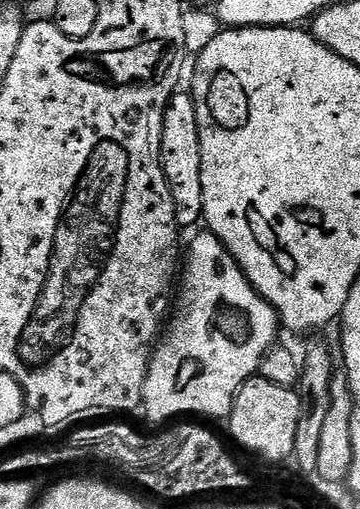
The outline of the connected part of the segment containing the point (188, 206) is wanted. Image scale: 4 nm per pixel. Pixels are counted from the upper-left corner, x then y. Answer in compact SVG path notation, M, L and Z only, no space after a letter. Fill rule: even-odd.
M175 93L164 113L162 134L162 168L172 193L172 205L179 228L194 227L203 222L204 185L200 185L200 133L196 125L193 94Z

